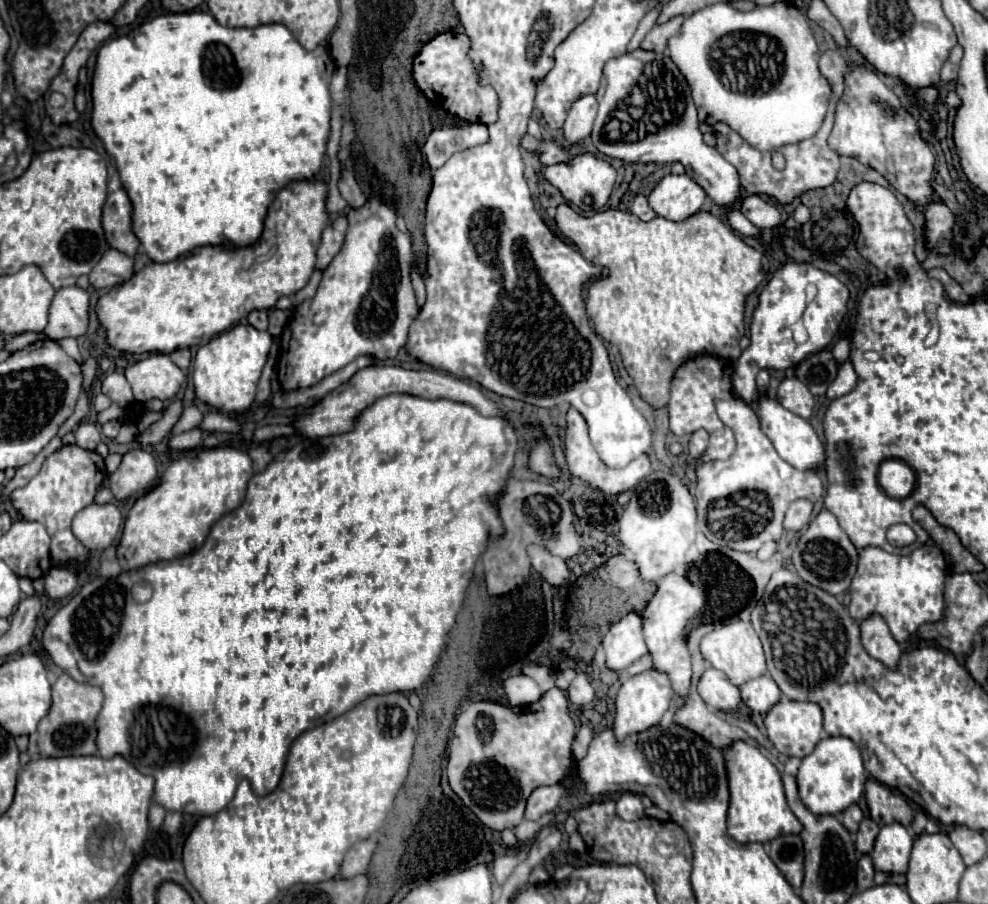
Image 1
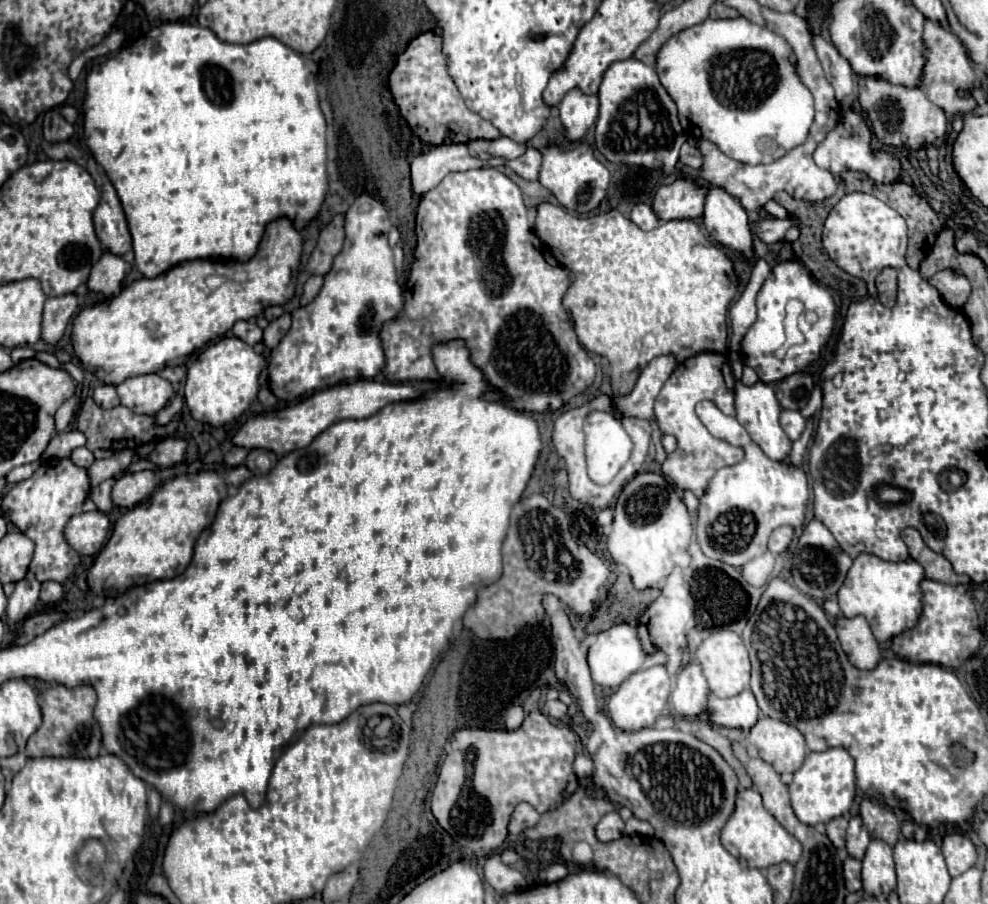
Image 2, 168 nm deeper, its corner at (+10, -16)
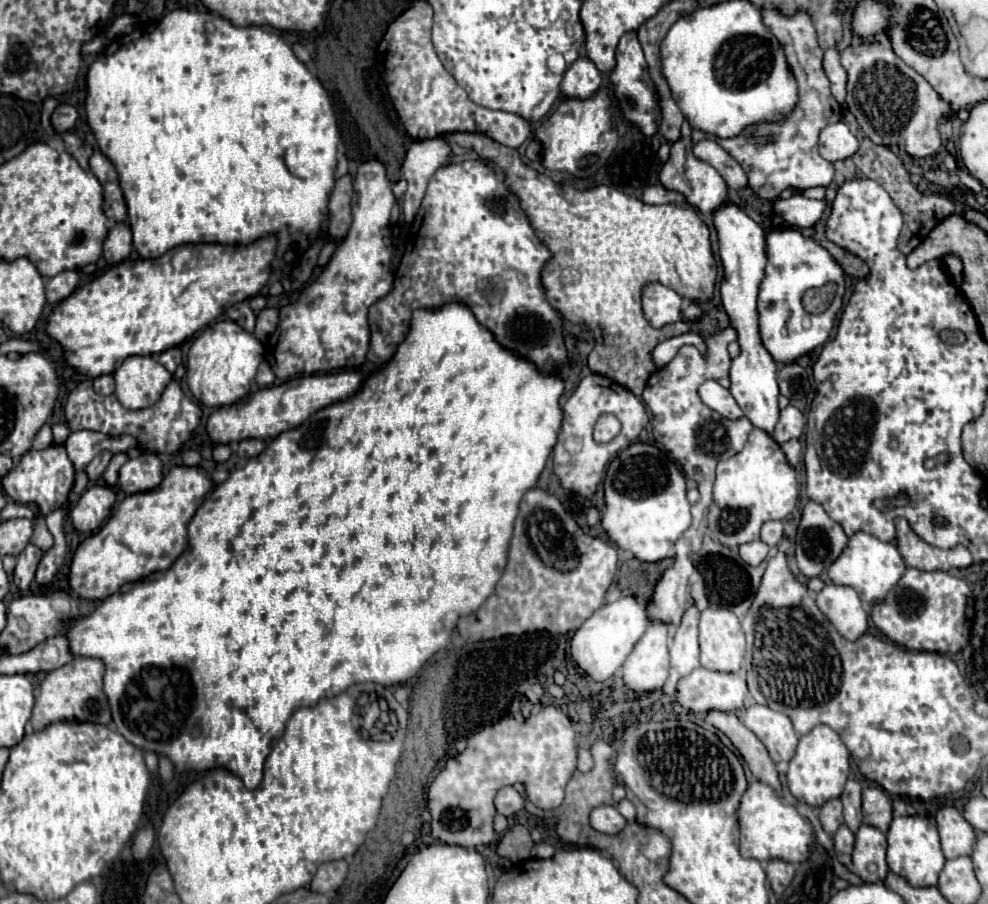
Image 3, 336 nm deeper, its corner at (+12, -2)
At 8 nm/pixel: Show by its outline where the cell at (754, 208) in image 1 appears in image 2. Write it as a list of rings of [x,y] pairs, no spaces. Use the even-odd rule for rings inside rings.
[[[773,216],[765,218],[765,220],[759,220],[759,222],[751,222],[751,232],[765,244],[775,244],[775,242],[781,242],[787,228],[791,224],[797,224],[797,220],[789,218],[789,220],[777,220]]]

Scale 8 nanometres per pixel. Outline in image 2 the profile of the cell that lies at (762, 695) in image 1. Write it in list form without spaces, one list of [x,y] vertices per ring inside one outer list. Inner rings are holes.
[[[743,690],[733,698],[717,698],[715,694],[711,694],[709,714],[711,722],[719,726],[749,730],[759,718],[759,706],[751,690]]]

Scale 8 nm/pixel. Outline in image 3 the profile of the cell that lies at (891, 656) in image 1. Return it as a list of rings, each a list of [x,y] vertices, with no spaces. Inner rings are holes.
[[[827,582],[825,588],[817,592],[815,602],[843,638],[857,640],[867,632],[867,612],[853,588]]]

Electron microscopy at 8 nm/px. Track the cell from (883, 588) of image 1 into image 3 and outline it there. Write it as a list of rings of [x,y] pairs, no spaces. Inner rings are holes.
[[[855,532],[849,538],[841,556],[827,568],[827,574],[831,582],[855,588],[863,604],[869,608],[873,602],[885,598],[885,594],[901,580],[901,574],[905,574],[905,570],[907,566],[893,542],[881,542],[867,532]]]

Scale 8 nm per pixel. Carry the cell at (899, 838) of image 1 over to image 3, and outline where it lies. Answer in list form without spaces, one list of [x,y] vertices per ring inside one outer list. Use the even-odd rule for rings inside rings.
[[[863,824],[855,834],[853,848],[853,872],[863,882],[881,882],[885,880],[889,868],[885,862],[887,838],[873,826]]]

